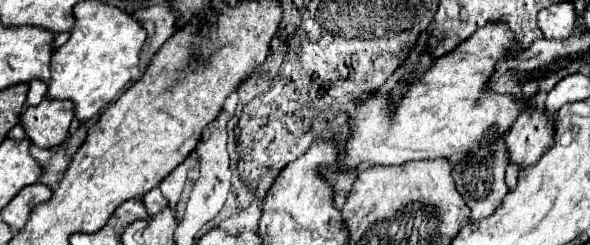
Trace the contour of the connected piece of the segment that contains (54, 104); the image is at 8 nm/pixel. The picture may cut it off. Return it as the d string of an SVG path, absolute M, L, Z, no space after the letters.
M43 99L37 107L25 107L21 123L33 145L57 147L69 139L69 125L75 119L73 101Z

